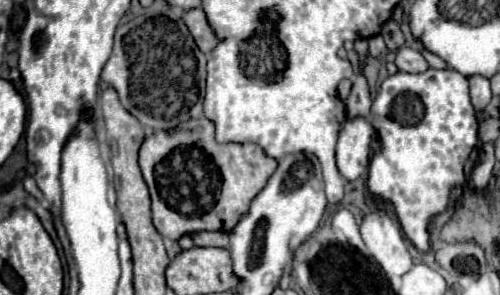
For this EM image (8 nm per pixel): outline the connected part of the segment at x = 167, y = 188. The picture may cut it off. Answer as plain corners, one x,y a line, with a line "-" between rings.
206,117
190,119
170,131
156,131
142,141
138,163
152,197
152,221
162,237
180,239
196,231
230,233
238,221
248,213
252,199
262,191
278,161
268,157
256,143
216,143
214,123

